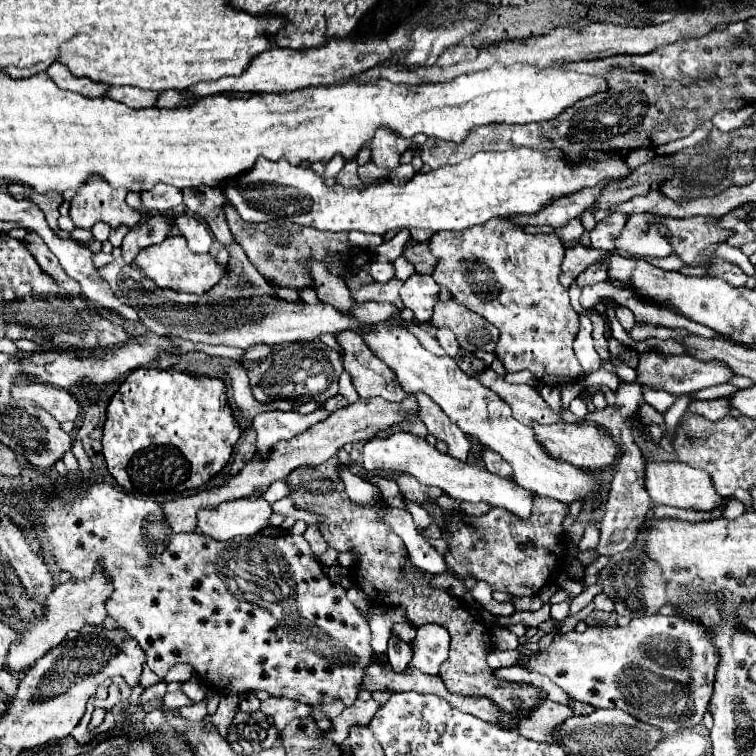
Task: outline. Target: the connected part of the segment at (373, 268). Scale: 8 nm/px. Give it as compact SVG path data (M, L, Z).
M378 261L370 263L368 267L364 267L364 271L370 273L376 281L390 281L394 277L394 273L396 273L394 263L378 263Z

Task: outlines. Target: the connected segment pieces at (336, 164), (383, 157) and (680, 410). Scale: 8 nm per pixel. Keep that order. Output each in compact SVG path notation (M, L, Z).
M336 155L333 157L325 167L324 174L322 175L323 179L331 179L335 178L336 175L340 172L342 167L344 166L344 159L342 159L341 155Z
M378 129L376 137L372 141L372 163L376 163L382 169L396 169L400 165L400 157L402 153L410 147L410 143L418 141L418 139L426 139L424 135L416 135L414 139L402 139L396 133L392 135L390 129Z
M690 393L680 395L672 407L664 413L665 424L669 429L669 432L665 432L665 436L672 436L675 433L679 420L685 414L690 402Z

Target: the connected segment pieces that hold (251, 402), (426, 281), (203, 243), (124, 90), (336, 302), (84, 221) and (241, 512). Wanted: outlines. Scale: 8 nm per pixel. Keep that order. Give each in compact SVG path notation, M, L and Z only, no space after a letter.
M242 365L228 367L226 371L228 371L230 379L232 379L232 397L234 397L236 405L238 405L238 409L242 411L242 417L246 417L248 421L252 421L262 411L291 411L295 408L296 403L291 400L274 400L268 403L256 401L252 397L248 375L246 375L246 369Z
M412 275L400 289L402 303L414 311L414 317L420 323L430 323L432 309L438 303L440 287L430 275Z
M178 215L178 219L174 221L176 227L180 229L180 233L188 239L188 247L194 253L206 253L212 247L212 235L208 231L208 227L192 215Z
M110 87L108 97L126 103L132 109L156 107L156 103L158 103L158 93L156 91L144 91L144 89L136 89L136 87Z
M308 261L306 263L306 269L310 271L312 279L314 279L314 285L316 285L316 293L318 293L318 299L322 303L328 303L336 309L340 309L340 313L348 313L348 309L352 309L352 295L350 295L350 289L346 287L344 279L342 277L336 277L332 275L322 263L316 263L316 261Z
M92 177L88 183L84 183L76 197L72 199L72 205L70 205L70 219L74 221L74 227L78 229L92 229L98 221L104 221L108 223L112 229L120 227L120 225L126 225L126 227L134 227L138 221L140 221L140 213L134 211L132 207L126 205L124 197L126 197L128 191L124 189L112 189L106 181L102 181L100 177Z
M264 497L226 501L218 509L202 509L198 513L198 529L216 541L228 541L240 535L250 537L268 527L272 513L272 505Z

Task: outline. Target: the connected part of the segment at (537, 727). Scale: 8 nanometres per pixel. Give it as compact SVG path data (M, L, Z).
M544 699L528 717L518 723L516 733L540 743L558 743L558 737L554 733L572 715L574 713L568 705Z

